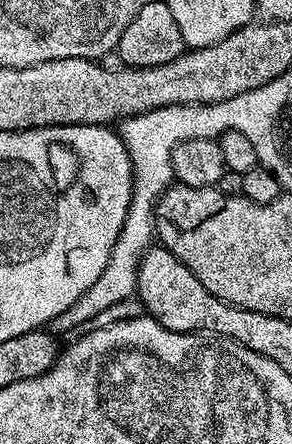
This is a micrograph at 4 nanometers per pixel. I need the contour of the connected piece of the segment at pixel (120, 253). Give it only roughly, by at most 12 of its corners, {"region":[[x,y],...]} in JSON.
{"region":[[165,105],[121,118],[134,180],[100,279],[50,318],[49,332],[135,296],[156,237],[154,208],[181,141],[218,139],[214,105]]}

